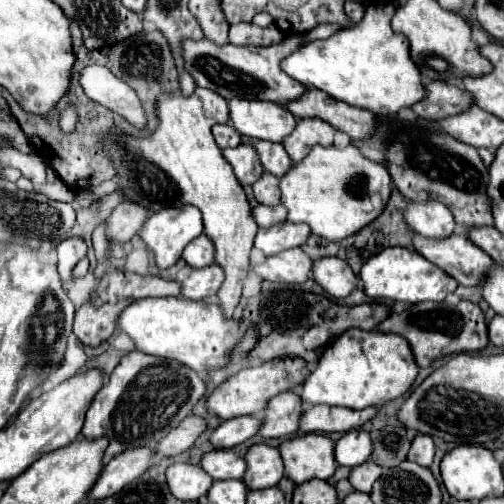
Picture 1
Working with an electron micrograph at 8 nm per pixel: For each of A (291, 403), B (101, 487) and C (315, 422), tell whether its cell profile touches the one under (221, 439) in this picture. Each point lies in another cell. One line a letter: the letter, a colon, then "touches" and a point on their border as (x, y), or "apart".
A: touches (259, 426)
B: apart
C: apart

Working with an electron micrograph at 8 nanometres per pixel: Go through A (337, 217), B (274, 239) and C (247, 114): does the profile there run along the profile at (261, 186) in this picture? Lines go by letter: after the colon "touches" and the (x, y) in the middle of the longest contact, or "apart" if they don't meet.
A: touches (279, 190)
B: apart
C: apart

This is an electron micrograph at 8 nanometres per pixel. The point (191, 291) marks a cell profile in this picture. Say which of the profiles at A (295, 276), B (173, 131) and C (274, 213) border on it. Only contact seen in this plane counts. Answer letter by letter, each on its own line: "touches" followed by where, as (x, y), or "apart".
A: apart
B: touches (223, 278)
C: apart

